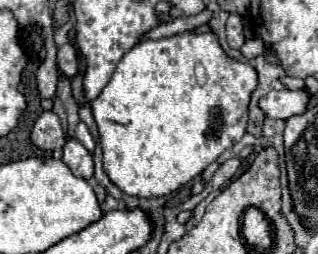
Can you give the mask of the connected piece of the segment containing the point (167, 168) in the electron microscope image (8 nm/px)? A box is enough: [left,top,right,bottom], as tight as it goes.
[90,31,258,197]

